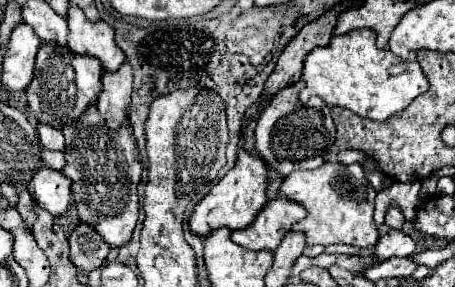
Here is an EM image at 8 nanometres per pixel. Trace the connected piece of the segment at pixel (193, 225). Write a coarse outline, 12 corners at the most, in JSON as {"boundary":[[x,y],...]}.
{"boundary":[[244,148],[196,204],[190,230],[252,224],[266,204],[268,168]]}

